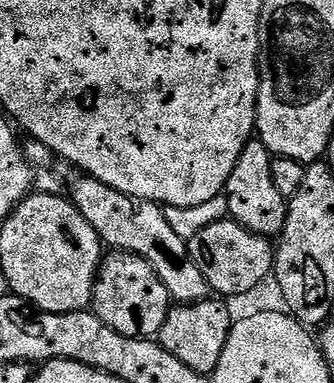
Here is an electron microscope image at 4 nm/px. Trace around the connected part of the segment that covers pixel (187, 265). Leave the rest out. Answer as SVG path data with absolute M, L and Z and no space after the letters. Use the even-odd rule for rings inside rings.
M87 175L71 178L70 200L109 250L146 258L168 288L173 302L202 301L209 296L208 284L202 279L202 271L198 271L198 263L194 263L190 255L187 240L178 237L167 223L163 208L156 202L137 201L135 197L114 191L114 187L106 187L106 183Z

